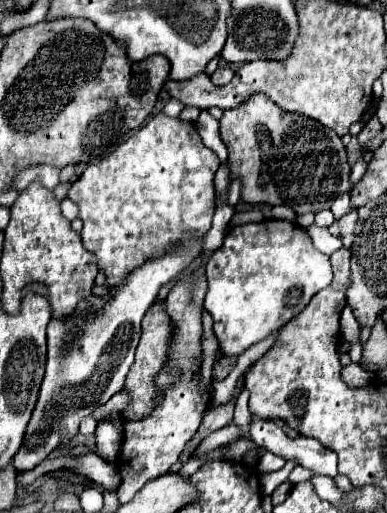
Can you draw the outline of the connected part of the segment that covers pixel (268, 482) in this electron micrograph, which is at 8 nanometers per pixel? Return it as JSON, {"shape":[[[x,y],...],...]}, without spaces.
{"shape":[[[288,460],[288,464],[280,469],[277,472],[268,473],[262,480],[261,480],[261,487],[263,495],[271,495],[272,492],[282,483],[288,479],[290,476],[290,472],[292,472],[292,468],[296,466],[298,462],[294,462],[294,460]]]}

